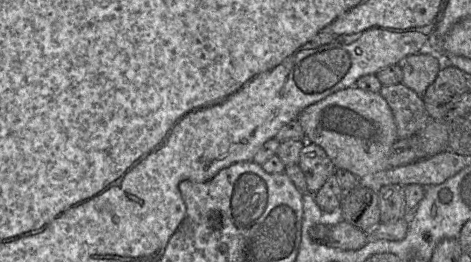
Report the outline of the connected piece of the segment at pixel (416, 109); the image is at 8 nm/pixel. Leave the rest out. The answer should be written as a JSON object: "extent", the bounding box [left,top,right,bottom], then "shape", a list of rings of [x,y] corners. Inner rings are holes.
{"extent":[379,83,431,139],"shape":[[[403,83],[382,85],[379,94],[393,113],[398,139],[416,135],[431,119],[422,97]]]}

